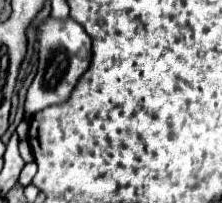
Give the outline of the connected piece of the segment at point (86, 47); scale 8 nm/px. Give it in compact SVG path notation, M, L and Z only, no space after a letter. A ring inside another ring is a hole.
M48 17L38 25L38 71L32 85L28 87L24 105L28 119L40 109L62 103L66 101L66 97L70 97L78 81L78 75L82 75L86 71L86 65L90 63L90 49L92 43L88 33L82 29L82 25L74 23L70 17L66 19Z

